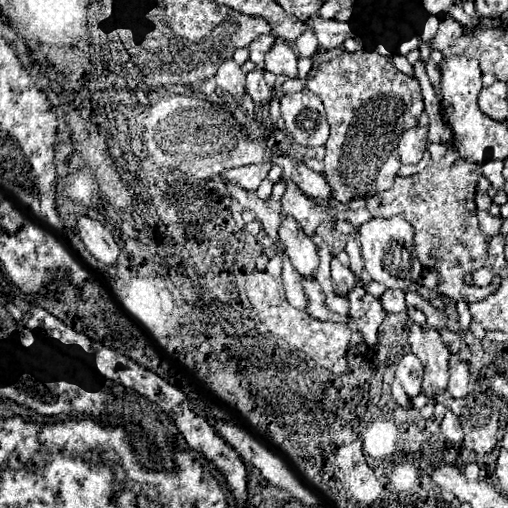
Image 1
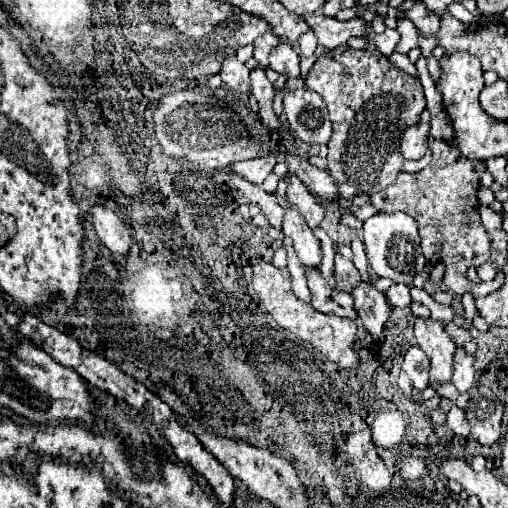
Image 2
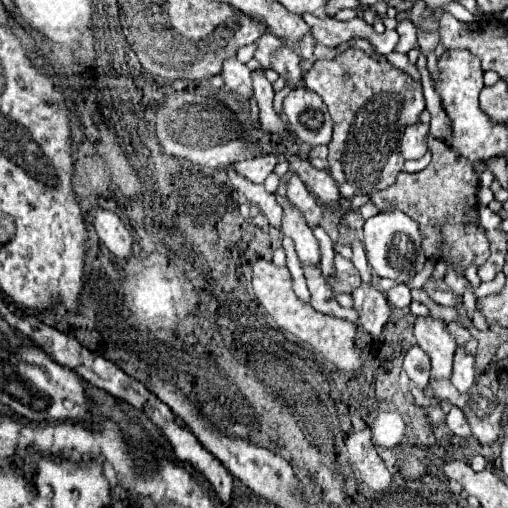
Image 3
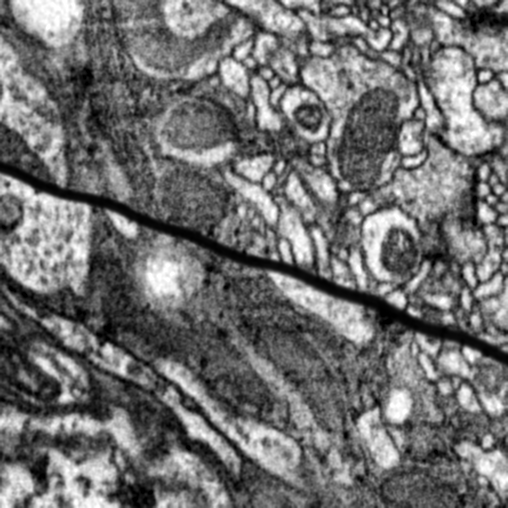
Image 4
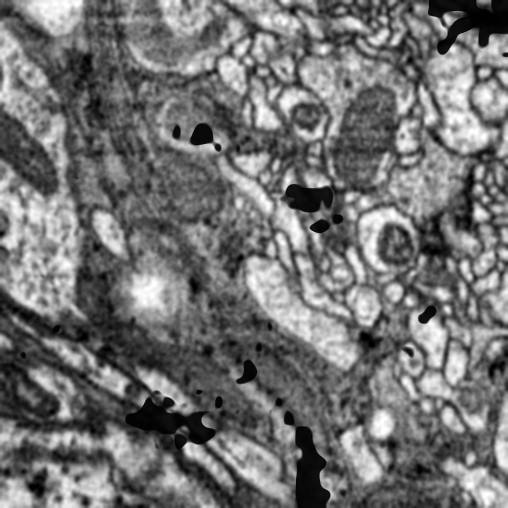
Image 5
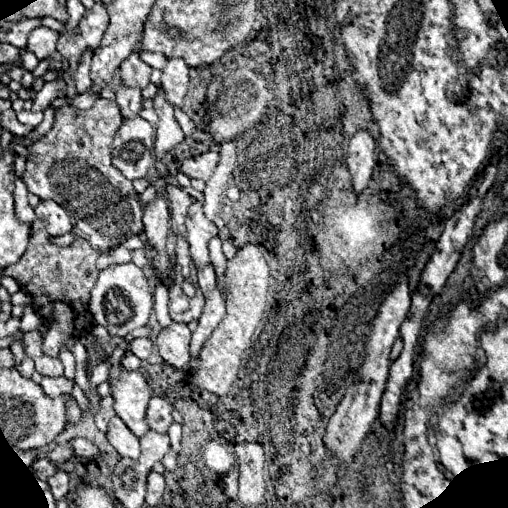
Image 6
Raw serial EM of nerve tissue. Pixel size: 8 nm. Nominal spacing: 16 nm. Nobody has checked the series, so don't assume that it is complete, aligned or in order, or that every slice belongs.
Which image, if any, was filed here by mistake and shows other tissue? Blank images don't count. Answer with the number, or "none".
none

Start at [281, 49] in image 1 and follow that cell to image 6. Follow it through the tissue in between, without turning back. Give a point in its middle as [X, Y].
[130, 103]

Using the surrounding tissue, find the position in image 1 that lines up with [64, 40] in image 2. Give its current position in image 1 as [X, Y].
[61, 44]

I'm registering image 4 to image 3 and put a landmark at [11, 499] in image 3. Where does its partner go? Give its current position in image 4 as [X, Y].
[20, 490]

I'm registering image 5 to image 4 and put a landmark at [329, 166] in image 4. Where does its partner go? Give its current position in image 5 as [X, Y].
[324, 165]

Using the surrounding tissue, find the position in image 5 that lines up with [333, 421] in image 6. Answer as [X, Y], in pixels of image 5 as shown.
[263, 450]

